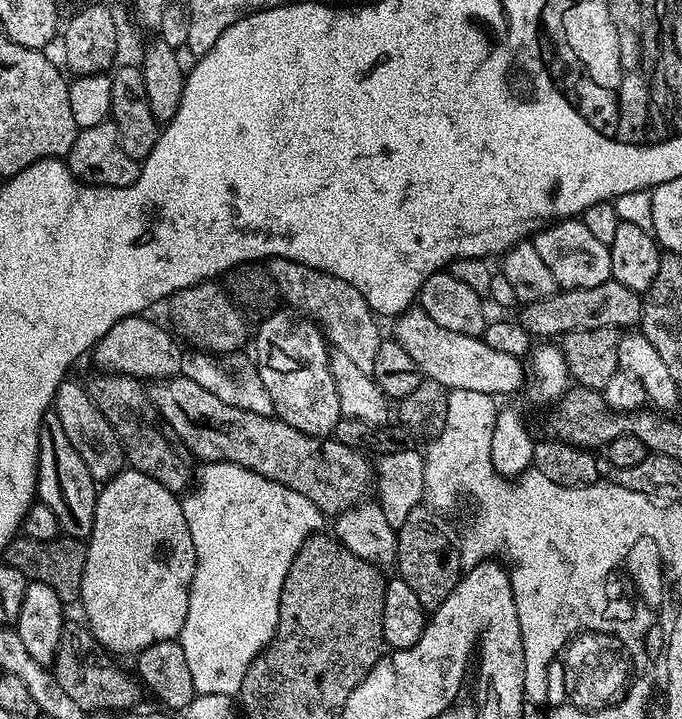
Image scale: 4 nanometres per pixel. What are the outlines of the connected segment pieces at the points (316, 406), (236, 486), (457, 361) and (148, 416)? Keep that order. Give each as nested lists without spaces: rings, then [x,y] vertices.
[[[278,310],[273,316],[263,317],[259,324],[260,329],[254,332],[254,363],[266,394],[270,394],[272,412],[302,434],[331,437],[341,414],[338,390],[334,390],[328,365],[330,345],[319,324],[295,310]]]
[[[225,460],[208,462],[201,468],[204,469],[201,472],[199,469],[194,480],[194,486],[187,489],[186,495],[180,501],[182,514],[186,514],[186,526],[190,526],[190,538],[194,538],[196,569],[194,570],[192,585],[188,587],[186,622],[180,631],[178,643],[182,646],[182,654],[186,654],[186,666],[190,666],[190,678],[194,680],[194,690],[197,696],[218,694],[235,697],[242,686],[242,678],[246,674],[246,670],[252,665],[254,658],[259,656],[274,638],[278,626],[282,586],[286,582],[286,574],[290,570],[292,560],[298,554],[301,546],[307,542],[308,537],[323,529],[320,527],[323,526],[326,516],[325,513],[318,510],[318,506],[314,506],[314,502],[310,502],[310,498],[302,498],[302,494],[298,494],[298,490],[290,490],[270,478],[262,478],[262,474],[258,474],[254,470],[246,470],[242,466],[231,464]]]
[[[413,306],[407,312],[395,317],[396,333],[394,339],[417,363],[418,368],[429,380],[438,382],[447,390],[478,390],[493,398],[501,398],[507,392],[516,392],[526,380],[526,364],[519,356],[502,354],[486,346],[484,339],[466,334],[454,334],[454,330],[445,330],[438,326],[419,306]]]
[[[96,375],[100,376],[87,381],[88,396],[116,432],[131,471],[146,474],[154,478],[154,482],[162,482],[166,490],[183,493],[194,476],[194,457],[176,437],[171,426],[160,417],[158,410],[150,402],[145,385],[135,376]]]

